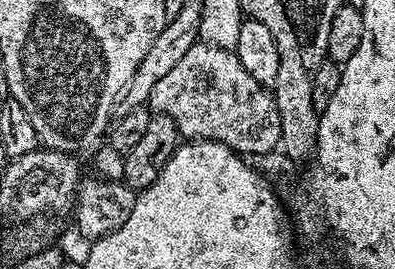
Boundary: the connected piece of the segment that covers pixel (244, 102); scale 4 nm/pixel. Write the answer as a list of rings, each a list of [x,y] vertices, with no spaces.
[[[198,41],[187,53],[158,82],[151,91],[147,104],[150,112],[166,115],[171,117],[171,121],[175,121],[175,129],[178,136],[185,141],[204,141],[207,143],[222,143],[227,145],[238,155],[242,157],[253,157],[249,155],[269,155],[274,150],[275,152],[281,145],[281,126],[279,125],[279,105],[275,105],[275,97],[270,88],[259,85],[259,81],[255,81],[255,77],[247,74],[247,69],[243,69],[243,65],[239,65],[239,57],[233,51],[225,51],[222,47],[216,47],[214,43],[208,41]]]

